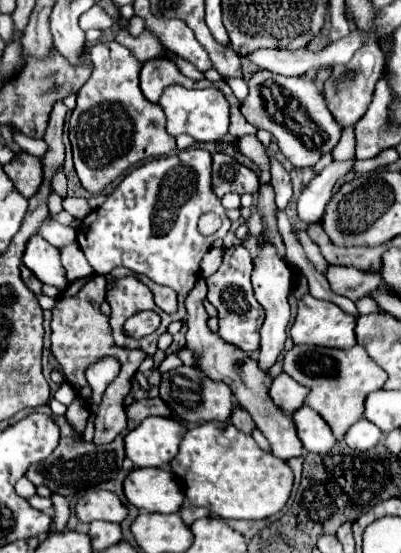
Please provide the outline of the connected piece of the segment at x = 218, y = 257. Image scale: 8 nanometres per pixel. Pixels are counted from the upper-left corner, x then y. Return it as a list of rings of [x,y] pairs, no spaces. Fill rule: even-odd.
[[[212,248],[204,255],[200,263],[202,278],[212,276],[220,268],[223,259],[223,252],[221,250],[221,248]]]

